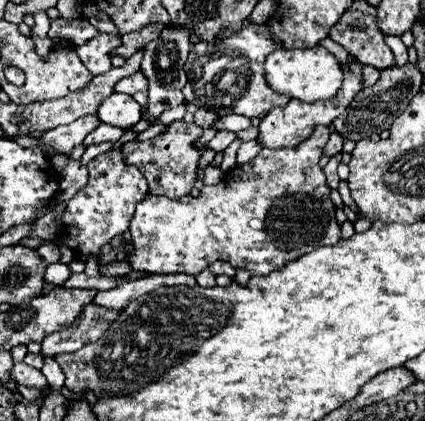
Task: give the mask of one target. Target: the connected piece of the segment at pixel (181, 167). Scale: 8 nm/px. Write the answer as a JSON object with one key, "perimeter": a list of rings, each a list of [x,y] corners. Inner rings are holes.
{"perimeter":[[[177,120],[167,126],[165,132],[157,134],[153,140],[135,140],[135,142],[125,142],[121,146],[121,154],[127,166],[137,166],[141,174],[147,178],[151,194],[167,196],[167,198],[183,198],[193,190],[193,184],[197,180],[197,168],[199,160],[203,156],[203,150],[197,148],[197,142],[203,134],[201,126],[195,124],[185,124],[183,120]]]}

